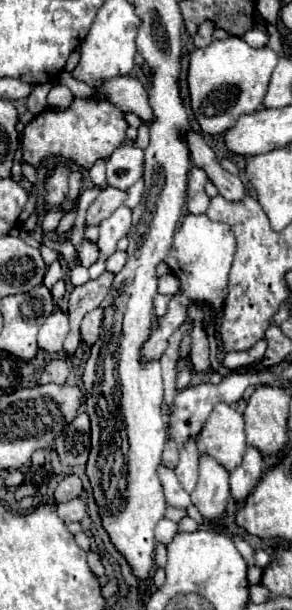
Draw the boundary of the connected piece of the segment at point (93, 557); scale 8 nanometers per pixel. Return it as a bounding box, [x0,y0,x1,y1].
[88,552,104,576]

